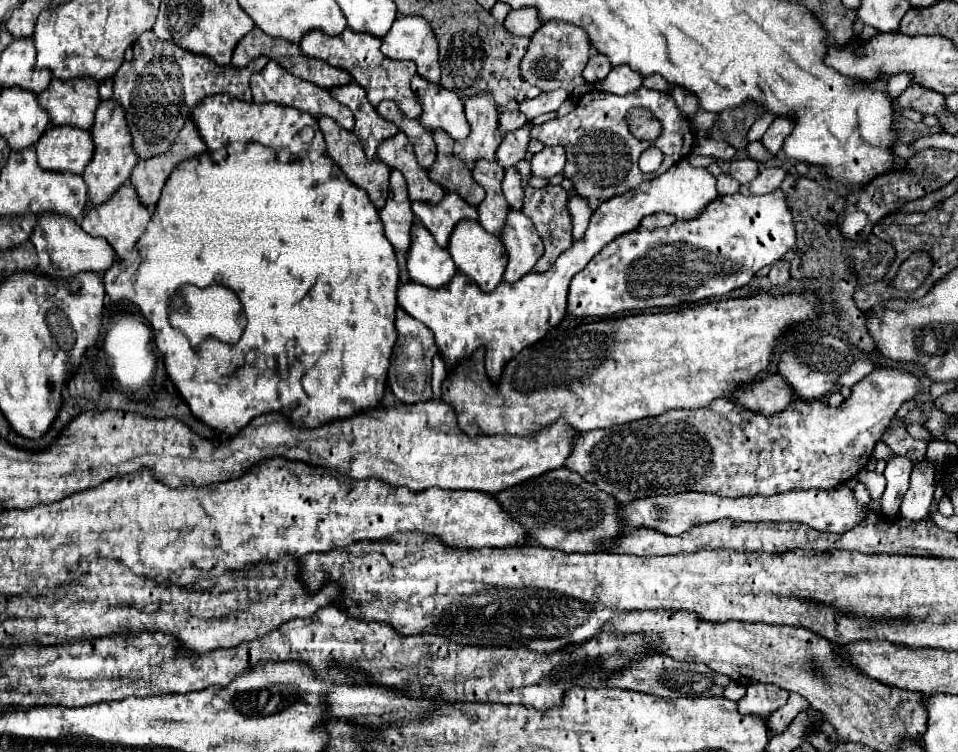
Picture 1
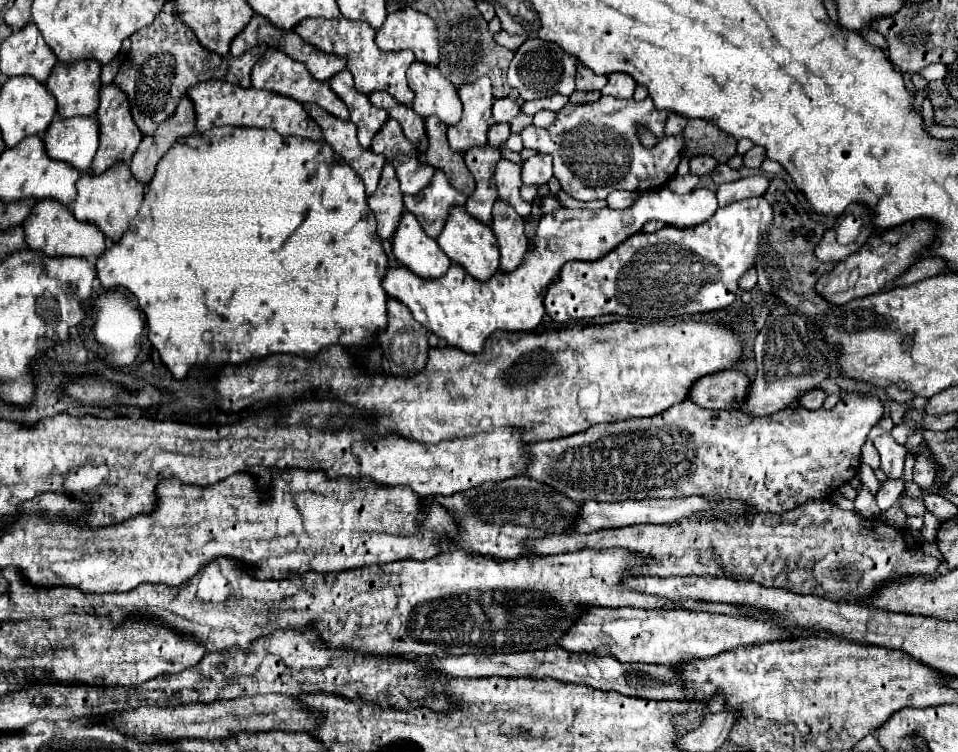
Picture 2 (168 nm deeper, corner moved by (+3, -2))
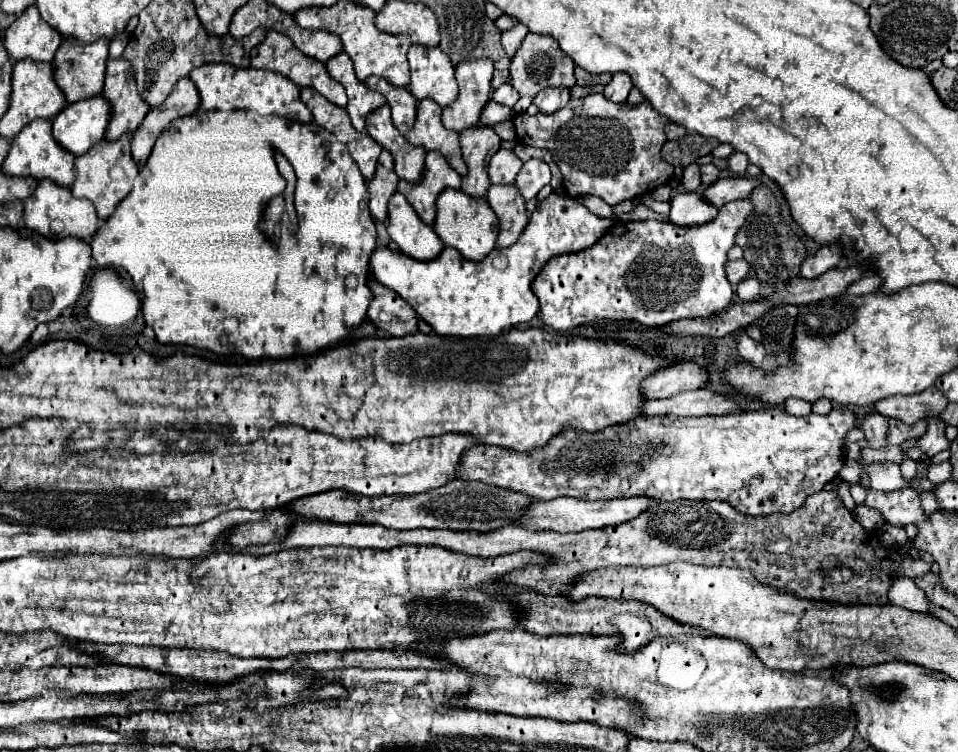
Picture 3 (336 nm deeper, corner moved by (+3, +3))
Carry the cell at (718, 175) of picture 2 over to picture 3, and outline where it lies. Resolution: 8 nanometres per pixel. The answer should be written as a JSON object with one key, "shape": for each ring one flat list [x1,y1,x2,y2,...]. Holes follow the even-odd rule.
{"shape":[[713,163,703,165,703,167,701,167,701,183,705,183,705,185,715,183,715,181,719,179,719,173,721,173,721,171,719,171]]}

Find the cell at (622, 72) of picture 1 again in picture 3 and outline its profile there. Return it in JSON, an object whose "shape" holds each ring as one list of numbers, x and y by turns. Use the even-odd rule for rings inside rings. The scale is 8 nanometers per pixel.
{"shape":[[615,73,611,83,605,85,603,93,605,93,607,99,611,99,615,103,621,103,621,101,627,99,631,87,633,87,633,83,631,83,631,77,627,73]]}

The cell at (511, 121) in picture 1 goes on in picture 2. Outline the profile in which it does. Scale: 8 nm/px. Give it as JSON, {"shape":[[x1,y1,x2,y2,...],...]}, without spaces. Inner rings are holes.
{"shape":[[497,98,493,102,493,120,495,122,509,122,519,114,519,104,513,98]]}

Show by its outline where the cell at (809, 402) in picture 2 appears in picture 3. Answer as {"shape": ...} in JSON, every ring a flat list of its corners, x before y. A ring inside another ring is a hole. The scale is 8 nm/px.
{"shape":[[787,399,787,403,783,405,787,409,787,413,791,415,809,415,811,413,811,403,807,403,805,399]]}

